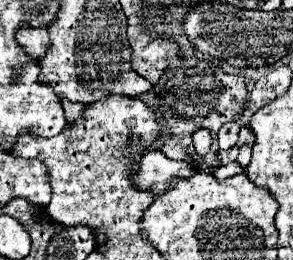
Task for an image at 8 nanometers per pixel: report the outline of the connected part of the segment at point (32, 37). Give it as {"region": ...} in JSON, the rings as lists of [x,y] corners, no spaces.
{"region":[[[32,29],[32,31],[18,31],[16,33],[18,43],[28,51],[28,55],[32,55],[34,59],[42,59],[50,37],[48,37],[48,29]]]}

